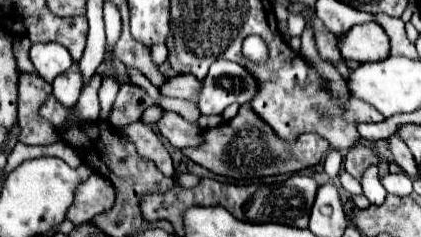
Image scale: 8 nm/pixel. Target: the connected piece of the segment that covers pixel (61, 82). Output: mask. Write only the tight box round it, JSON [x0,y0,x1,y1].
[52,65,82,107]

